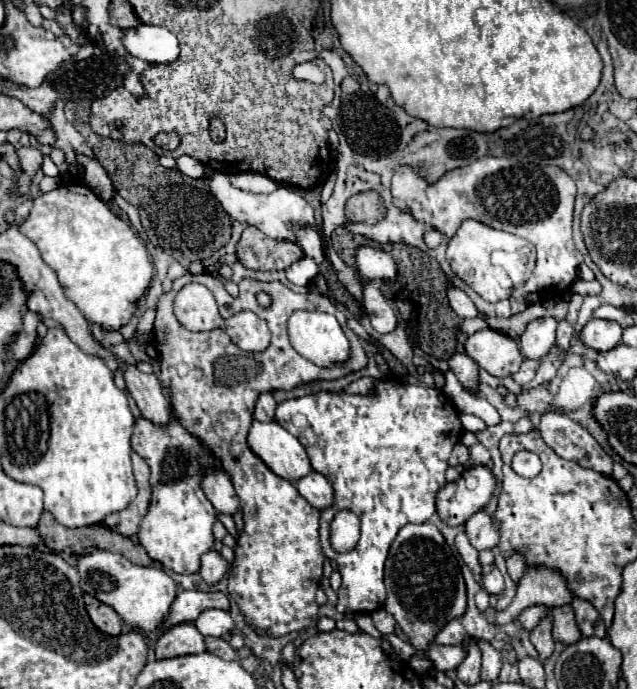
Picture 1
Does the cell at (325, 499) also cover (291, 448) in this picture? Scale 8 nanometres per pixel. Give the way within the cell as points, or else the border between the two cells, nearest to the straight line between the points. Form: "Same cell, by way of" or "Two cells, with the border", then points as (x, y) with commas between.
Two cells, with the border (294, 483), (301, 479), (301, 477), (306, 477), (307, 475), (309, 475), (309, 473), (312, 473), (313, 471)

